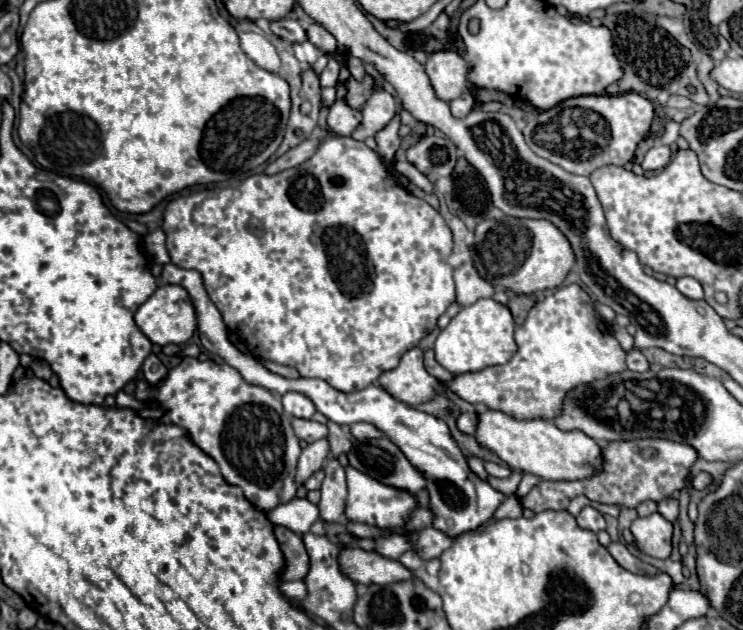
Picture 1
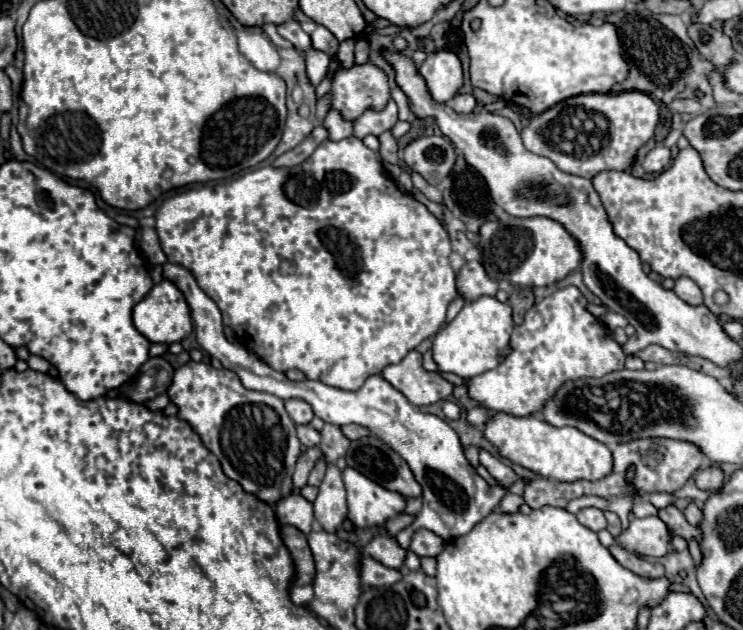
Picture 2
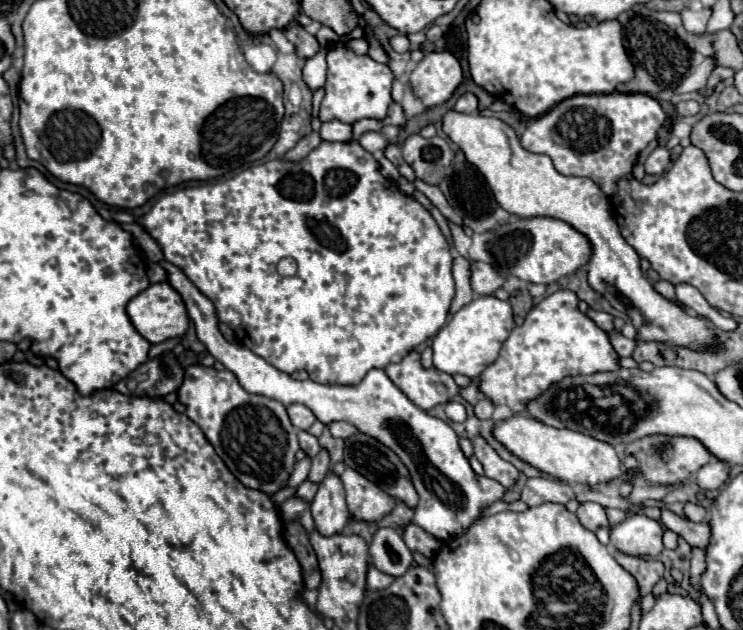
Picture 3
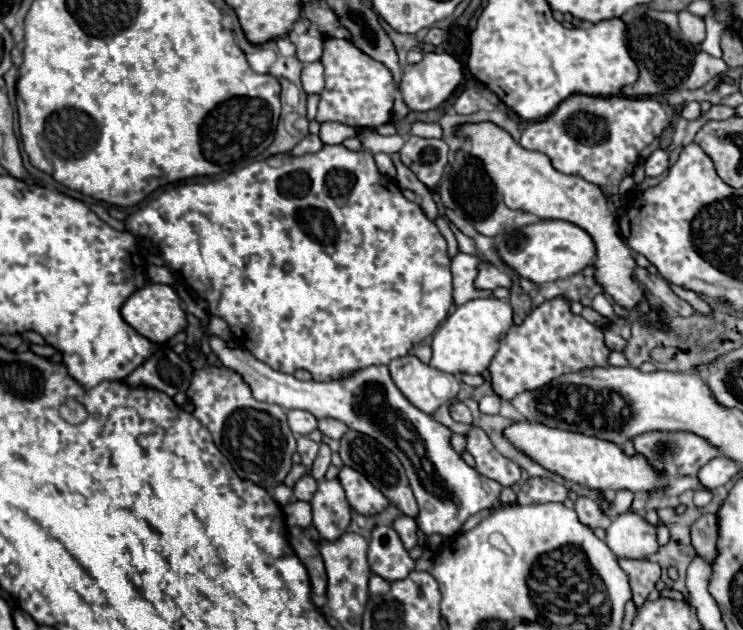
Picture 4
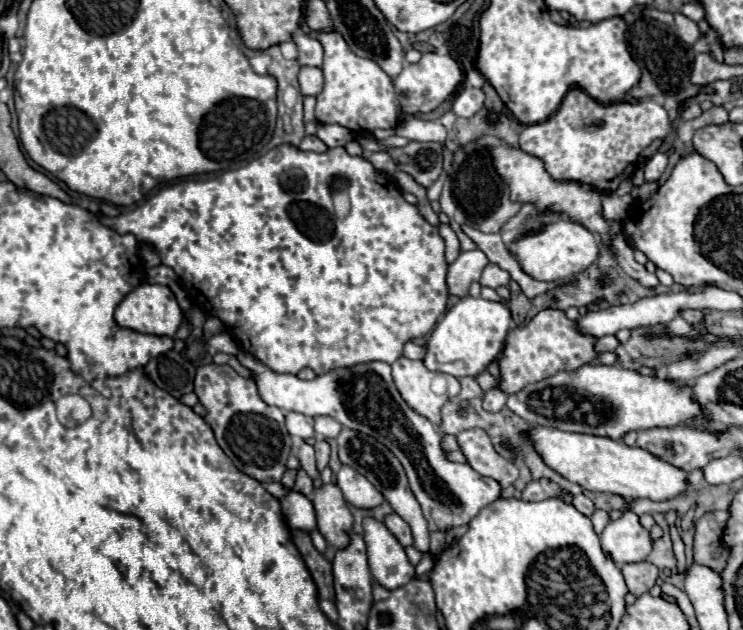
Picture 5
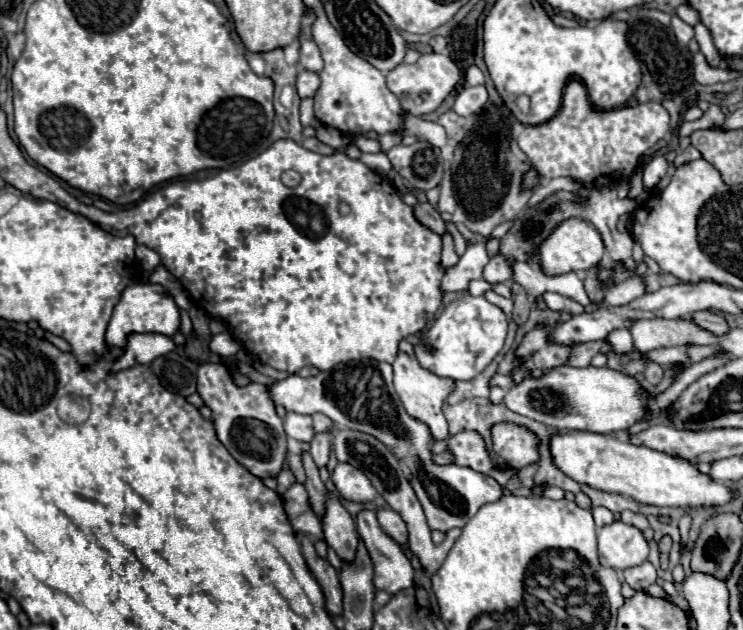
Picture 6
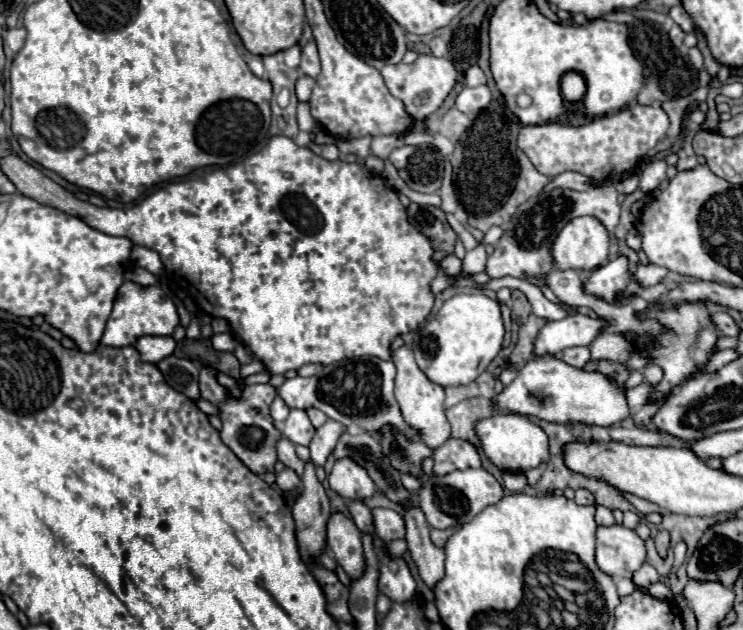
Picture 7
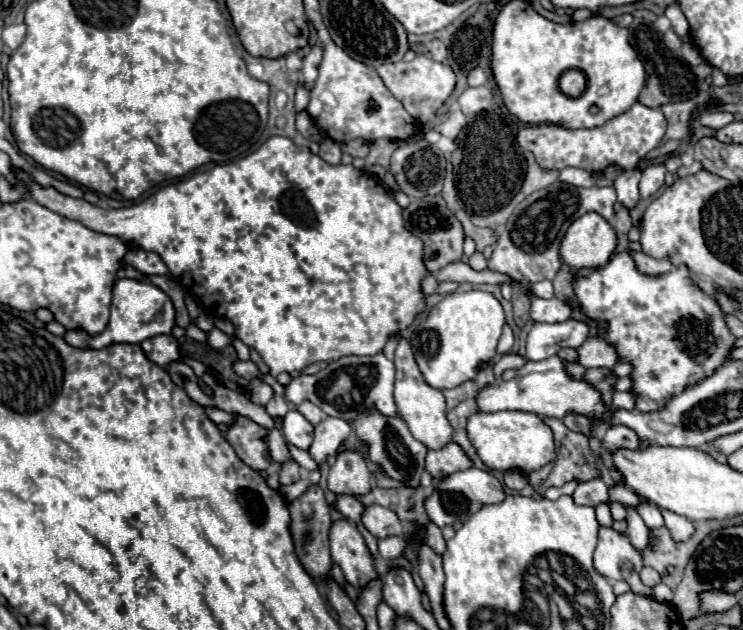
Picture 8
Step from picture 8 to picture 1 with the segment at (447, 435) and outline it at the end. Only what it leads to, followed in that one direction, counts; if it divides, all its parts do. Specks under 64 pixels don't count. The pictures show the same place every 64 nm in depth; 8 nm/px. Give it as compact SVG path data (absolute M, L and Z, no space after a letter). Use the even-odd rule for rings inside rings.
M420 348L408 350L394 370L388 370L378 378L378 384L384 384L392 396L400 396L400 400L412 406L428 402L446 392L446 386L426 372L422 354L424 352Z

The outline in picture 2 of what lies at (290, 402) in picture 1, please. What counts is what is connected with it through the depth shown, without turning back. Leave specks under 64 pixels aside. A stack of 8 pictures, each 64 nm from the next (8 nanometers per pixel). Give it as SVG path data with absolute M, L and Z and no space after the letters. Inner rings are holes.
M286 400L286 412L290 414L290 418L296 424L302 424L302 426L310 424L314 418L312 408L308 408L308 404L304 404L304 400Z

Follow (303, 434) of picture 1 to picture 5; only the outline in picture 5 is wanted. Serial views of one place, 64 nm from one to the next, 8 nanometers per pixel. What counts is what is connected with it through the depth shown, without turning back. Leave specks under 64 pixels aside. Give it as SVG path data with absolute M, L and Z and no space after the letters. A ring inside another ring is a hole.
M302 444L300 452L298 452L298 460L300 460L300 466L308 472L308 476L312 478L314 482L314 488L320 488L322 486L322 480L320 480L320 472L316 470L316 462L314 462L314 448L310 444Z

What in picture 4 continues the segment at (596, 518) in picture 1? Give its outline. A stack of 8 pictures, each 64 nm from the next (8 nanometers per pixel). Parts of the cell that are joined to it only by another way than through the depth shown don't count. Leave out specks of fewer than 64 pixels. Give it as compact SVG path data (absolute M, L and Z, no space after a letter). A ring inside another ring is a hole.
M580 496L576 502L574 502L574 510L578 512L578 518L588 524L590 528L596 528L596 526L602 526L602 528L608 528L610 524L610 518L602 512L602 508L590 500L590 498L584 498Z

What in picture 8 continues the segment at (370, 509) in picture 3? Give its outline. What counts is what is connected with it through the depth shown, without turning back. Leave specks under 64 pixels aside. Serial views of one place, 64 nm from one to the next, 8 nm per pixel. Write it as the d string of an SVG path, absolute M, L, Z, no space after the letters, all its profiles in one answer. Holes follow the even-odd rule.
M342 450L336 456L336 464L330 468L328 474L328 488L334 494L366 494L372 486L370 472L366 468L366 460L360 452Z

